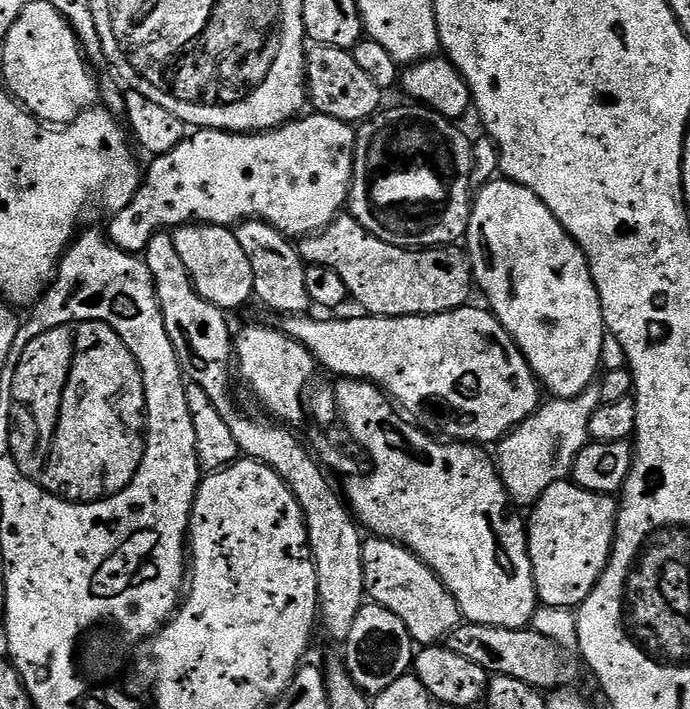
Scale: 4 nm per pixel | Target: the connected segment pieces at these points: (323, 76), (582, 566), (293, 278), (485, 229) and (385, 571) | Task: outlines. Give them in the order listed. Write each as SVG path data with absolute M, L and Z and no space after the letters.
M312 46L307 49L304 62L306 100L321 116L338 118L342 122L356 126L372 119L381 111L382 90L374 86L367 74L354 62L351 51L334 46Z
M571 479L560 480L554 486L550 486L550 490L546 490L535 504L531 505L529 515L526 520L526 531L528 533L528 553L530 554L530 562L532 563L532 573L534 574L534 582L536 583L536 594L539 603L546 608L570 608L573 610L579 609L583 604L584 599L588 597L594 590L594 586L600 581L600 575L604 573L604 567L608 565L608 558L612 555L612 541L616 539L616 513L618 504L611 495L602 492L591 492L590 490L582 490L573 484Z
M245 220L234 228L238 246L246 250L250 266L254 270L254 296L268 308L279 314L304 314L309 311L310 301L306 288L306 265L300 259L297 245L265 220Z
M503 178L492 179L475 193L472 217L468 223L467 244L466 252L472 262L474 280L478 285L479 291L481 288L484 291L485 298L488 299L489 305L487 304L487 307L491 309L496 319L500 321L500 325L511 334L513 342L520 348L520 352L526 358L528 365L532 367L532 373L540 381L543 391L549 397L557 400L569 400L578 394L582 394L586 389L593 387L594 381L598 376L596 371L600 368L600 355L604 352L604 336L606 340L600 295L596 289L596 283L592 277L592 271L588 265L588 260L584 256L584 252L573 240L572 235L564 229L562 222L558 222L558 218L554 218L554 214L544 205L542 198L538 198L538 194L534 194L534 190L530 190L521 184L515 184L512 180Z
M368 538L362 550L364 590L367 599L380 604L386 610L398 614L406 622L413 641L420 646L436 646L462 623L460 607L446 586L408 548L395 544L393 540Z

